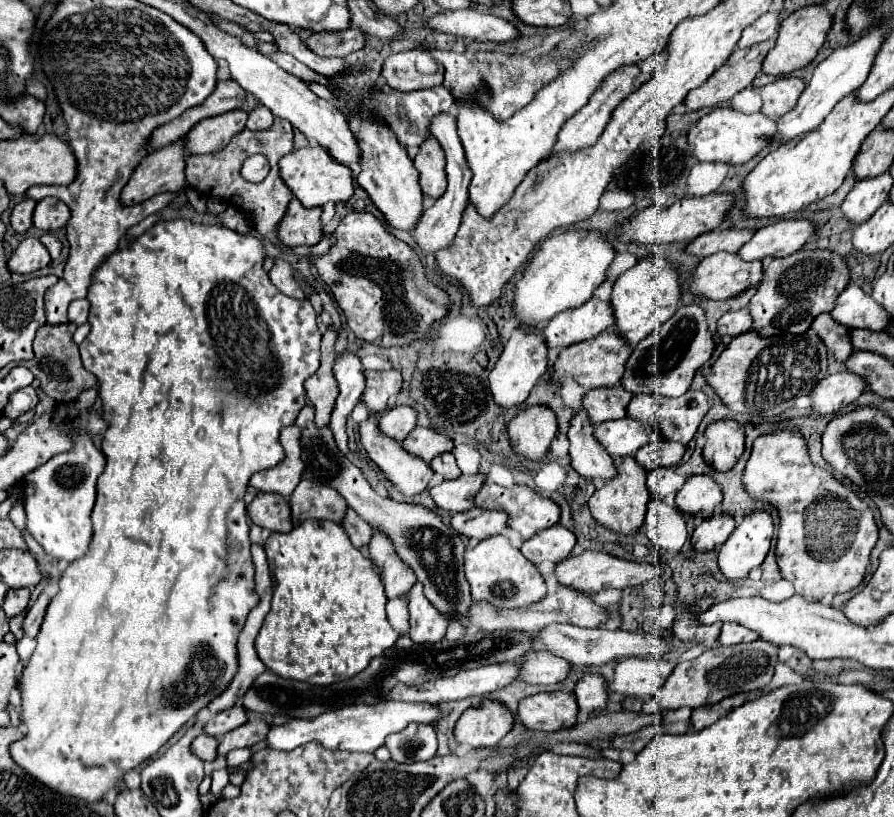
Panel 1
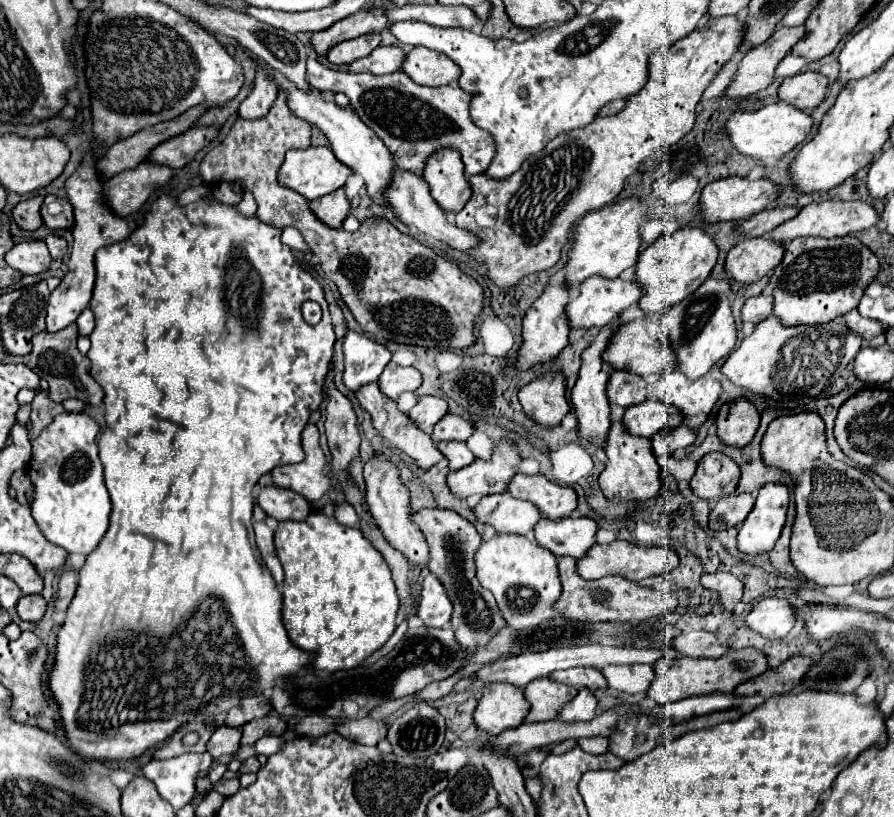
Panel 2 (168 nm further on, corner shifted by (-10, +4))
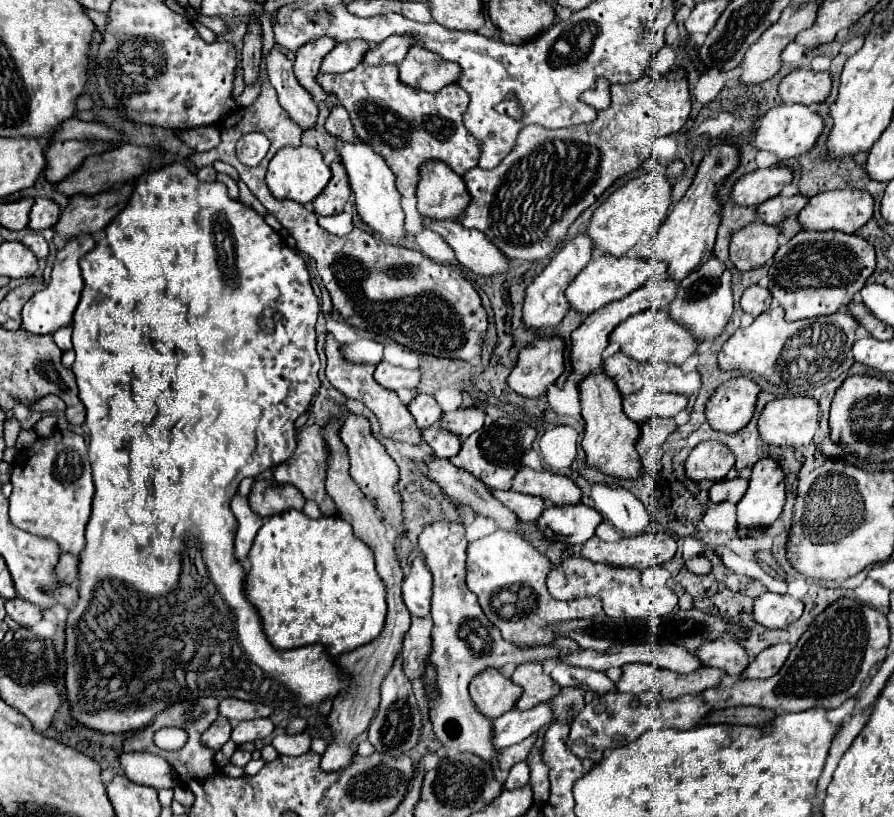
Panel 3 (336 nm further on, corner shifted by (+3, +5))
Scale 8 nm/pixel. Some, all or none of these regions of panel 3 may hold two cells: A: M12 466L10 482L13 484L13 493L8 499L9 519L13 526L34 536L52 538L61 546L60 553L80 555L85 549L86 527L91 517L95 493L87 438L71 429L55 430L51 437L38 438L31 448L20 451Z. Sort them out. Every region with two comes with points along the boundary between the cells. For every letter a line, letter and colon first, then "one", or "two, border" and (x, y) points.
A: one

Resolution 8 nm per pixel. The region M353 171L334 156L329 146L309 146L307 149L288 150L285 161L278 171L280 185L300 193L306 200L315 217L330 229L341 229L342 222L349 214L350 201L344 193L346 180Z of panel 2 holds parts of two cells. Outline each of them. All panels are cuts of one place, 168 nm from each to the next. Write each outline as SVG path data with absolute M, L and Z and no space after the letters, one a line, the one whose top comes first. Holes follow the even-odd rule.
M309 146L307 149L288 150L285 161L278 171L278 182L300 193L306 200L313 201L344 188L346 180L352 174L353 171L334 156L329 146Z
M341 188L335 193L309 201L309 206L322 224L330 229L341 229L342 222L349 214L350 201L344 193L344 188Z

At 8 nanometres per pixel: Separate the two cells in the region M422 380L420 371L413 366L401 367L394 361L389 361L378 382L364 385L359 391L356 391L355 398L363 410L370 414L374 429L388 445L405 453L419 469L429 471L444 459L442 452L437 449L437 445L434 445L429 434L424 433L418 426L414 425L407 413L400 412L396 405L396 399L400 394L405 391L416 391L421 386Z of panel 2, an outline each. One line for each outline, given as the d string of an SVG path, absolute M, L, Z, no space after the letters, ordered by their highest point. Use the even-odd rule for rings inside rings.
M389 361L378 379L378 385L385 397L396 401L405 391L414 392L419 389L422 380L420 371L413 366L401 367L394 361Z
M378 382L364 385L359 391L356 391L355 396L363 410L370 414L374 429L376 429L378 435L392 448L405 453L419 469L429 471L444 459L442 452L437 449L437 445L434 445L429 434L424 433L418 426L414 425L407 413L400 412L396 401L385 397L383 391L380 391Z

